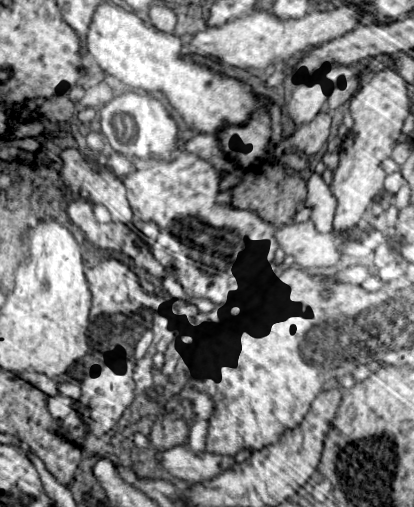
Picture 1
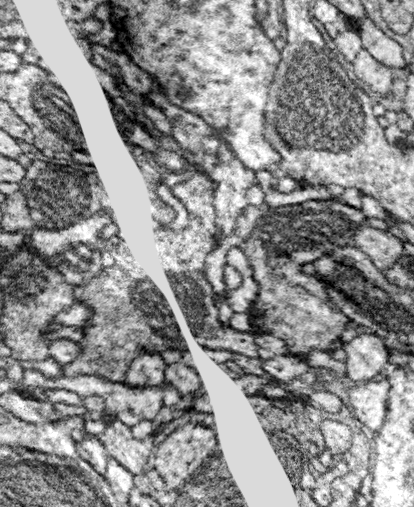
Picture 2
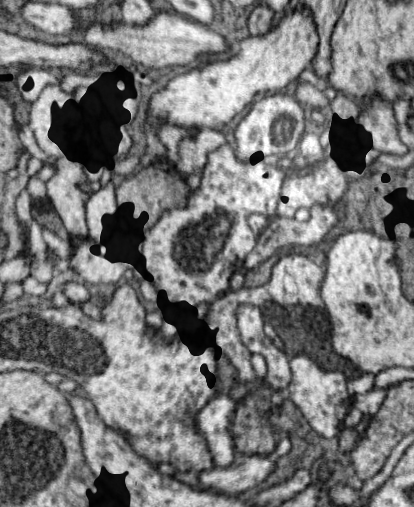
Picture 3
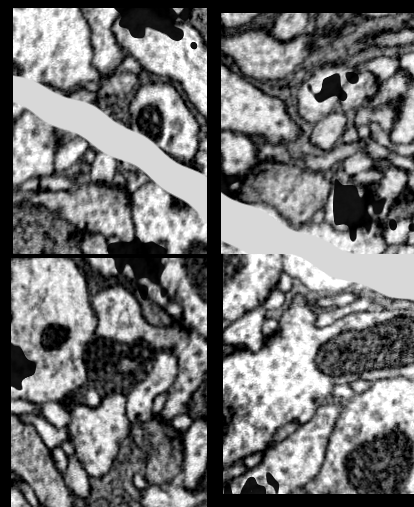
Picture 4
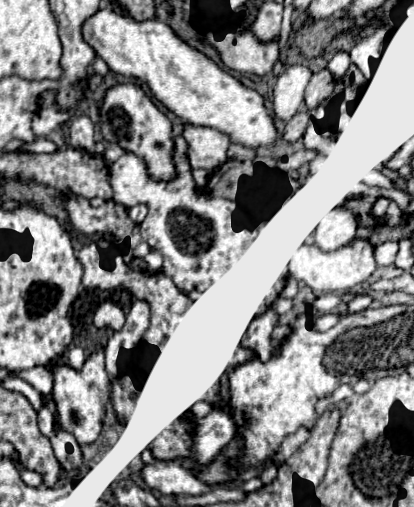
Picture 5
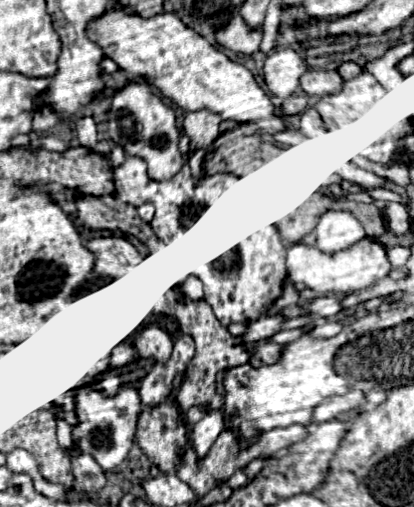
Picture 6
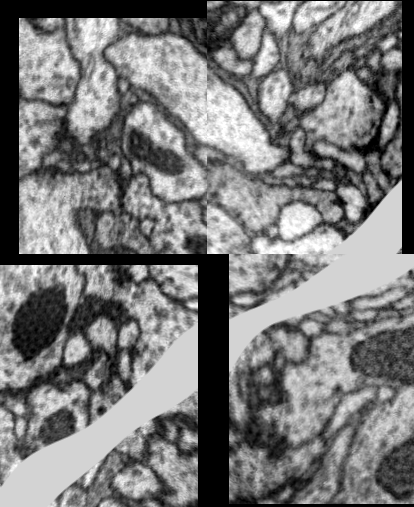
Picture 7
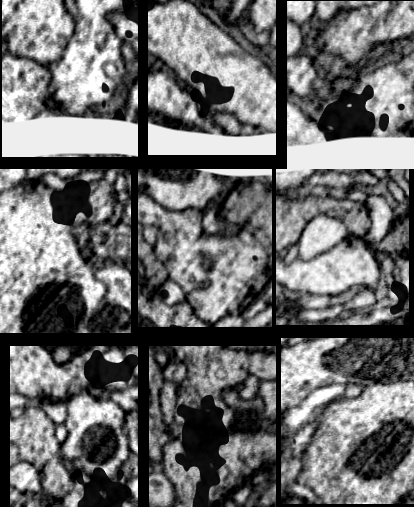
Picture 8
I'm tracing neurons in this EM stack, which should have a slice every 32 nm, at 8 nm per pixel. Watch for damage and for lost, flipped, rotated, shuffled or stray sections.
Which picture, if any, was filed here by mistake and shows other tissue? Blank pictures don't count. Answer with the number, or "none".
2

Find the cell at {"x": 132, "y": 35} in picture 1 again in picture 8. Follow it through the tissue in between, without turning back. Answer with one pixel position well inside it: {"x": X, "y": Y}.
{"x": 221, "y": 72}

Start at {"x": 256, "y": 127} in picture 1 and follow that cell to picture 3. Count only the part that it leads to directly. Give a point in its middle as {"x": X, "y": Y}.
{"x": 168, "y": 136}

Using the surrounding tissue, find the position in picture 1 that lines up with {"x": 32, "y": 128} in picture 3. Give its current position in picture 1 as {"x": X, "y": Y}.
{"x": 405, "y": 116}

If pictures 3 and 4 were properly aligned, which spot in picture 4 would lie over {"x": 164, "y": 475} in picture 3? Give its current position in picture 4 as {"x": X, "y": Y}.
{"x": 248, "y": 468}

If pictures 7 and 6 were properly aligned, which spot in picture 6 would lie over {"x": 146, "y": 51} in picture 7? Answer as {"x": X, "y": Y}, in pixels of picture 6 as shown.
{"x": 139, "y": 36}

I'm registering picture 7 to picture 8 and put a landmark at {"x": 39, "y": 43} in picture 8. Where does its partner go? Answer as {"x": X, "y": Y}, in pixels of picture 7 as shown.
{"x": 51, "y": 87}

